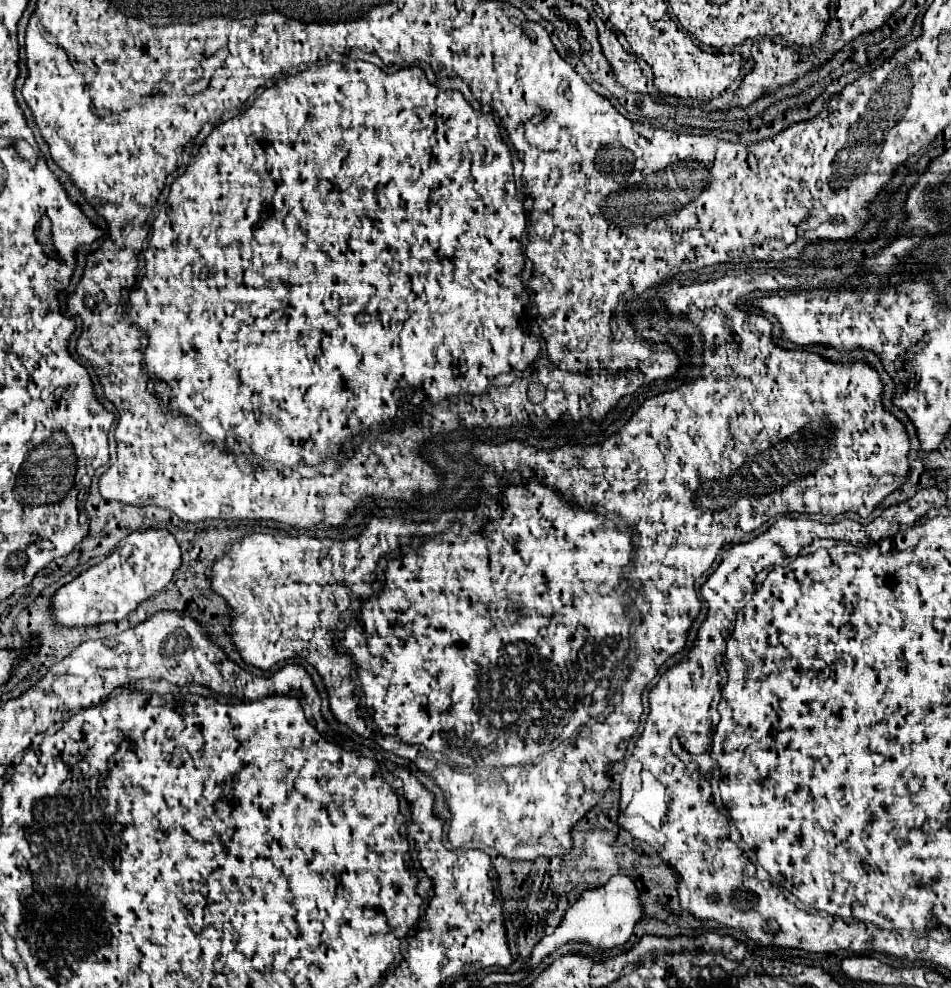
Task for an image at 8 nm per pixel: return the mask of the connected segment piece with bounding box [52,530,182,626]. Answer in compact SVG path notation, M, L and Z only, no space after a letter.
M168 530L134 532L106 560L82 572L76 580L62 586L54 600L56 622L64 626L96 626L126 618L142 600L160 592L180 566L180 546Z

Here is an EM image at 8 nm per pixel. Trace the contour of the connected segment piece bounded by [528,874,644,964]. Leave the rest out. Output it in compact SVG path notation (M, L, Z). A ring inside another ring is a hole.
M616 874L604 886L584 890L582 896L572 906L566 908L566 912L562 916L562 922L556 928L556 932L550 934L550 936L544 936L534 946L528 964L540 964L552 950L560 948L566 942L576 942L576 940L584 940L584 942L588 942L592 946L598 946L598 948L622 946L624 942L628 942L636 922L642 916L644 916L644 908L642 908L640 892L638 892L636 884L632 882L632 878Z

